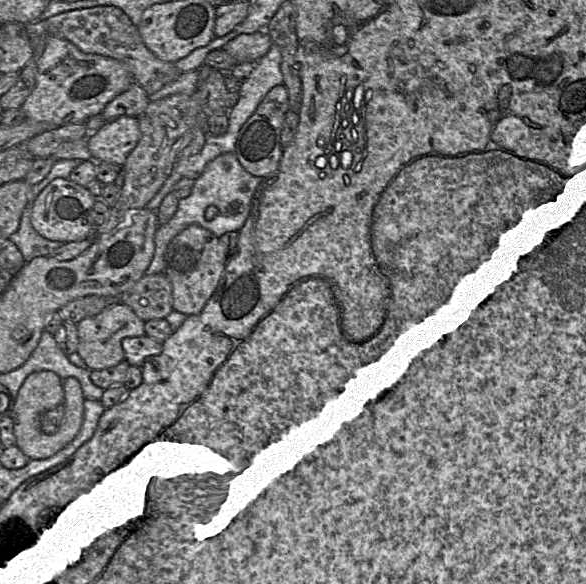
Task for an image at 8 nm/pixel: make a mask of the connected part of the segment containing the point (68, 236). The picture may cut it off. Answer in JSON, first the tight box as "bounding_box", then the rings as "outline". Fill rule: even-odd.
{"bounding_box":[31,178,96,243],"outline":[[[55,178],[36,197],[31,209],[31,224],[42,237],[61,243],[80,241],[92,237],[89,212],[96,201],[87,188],[69,179]]]}

